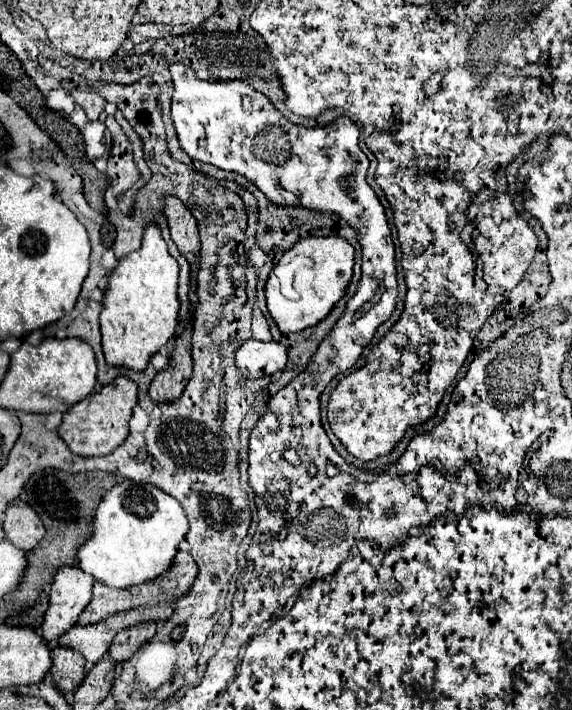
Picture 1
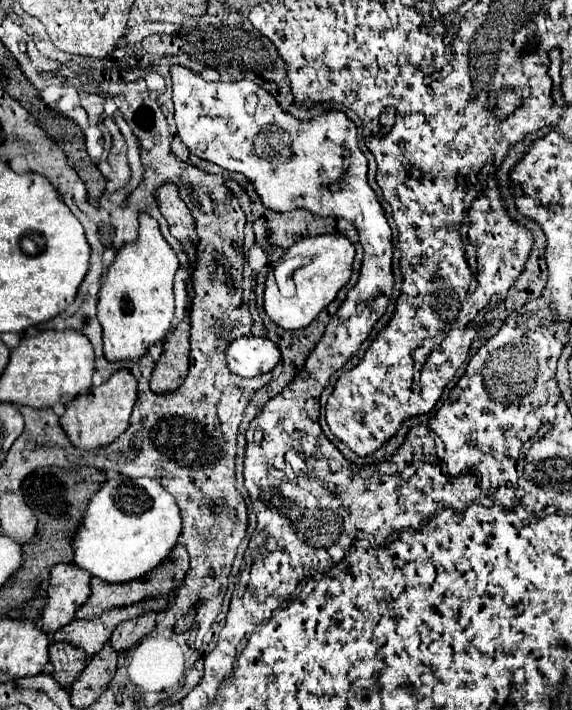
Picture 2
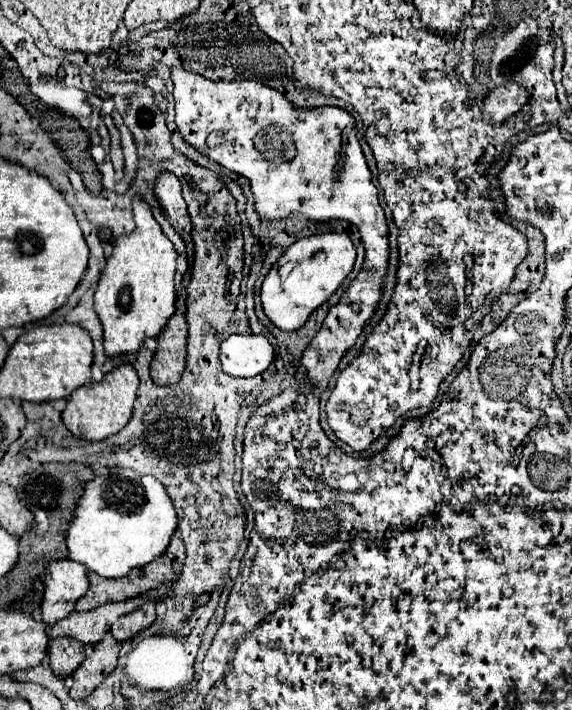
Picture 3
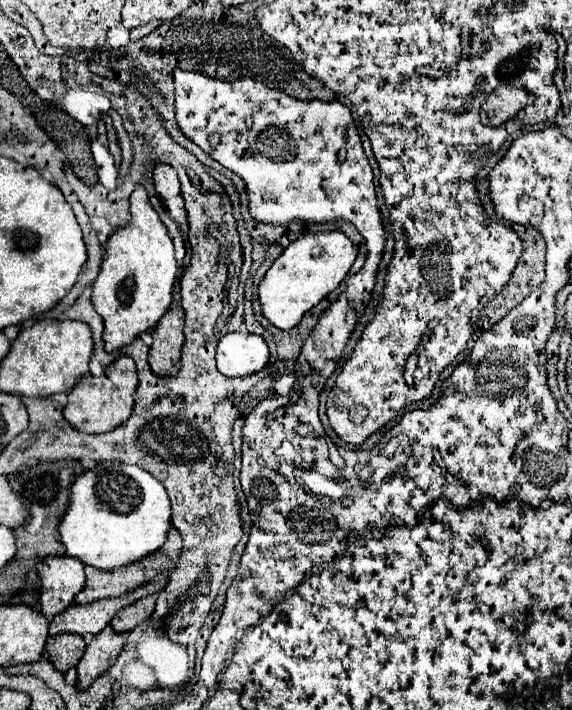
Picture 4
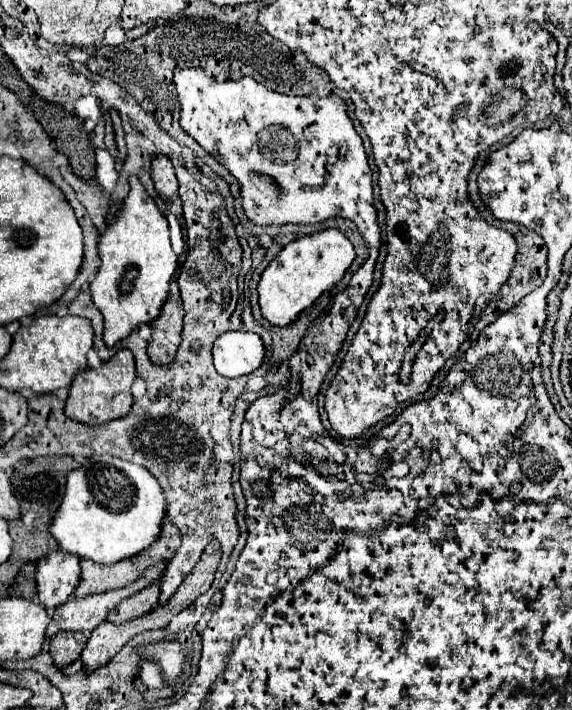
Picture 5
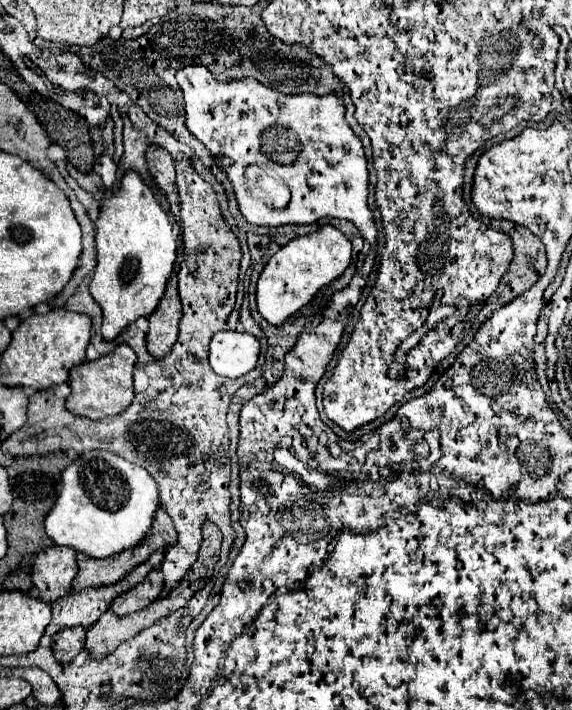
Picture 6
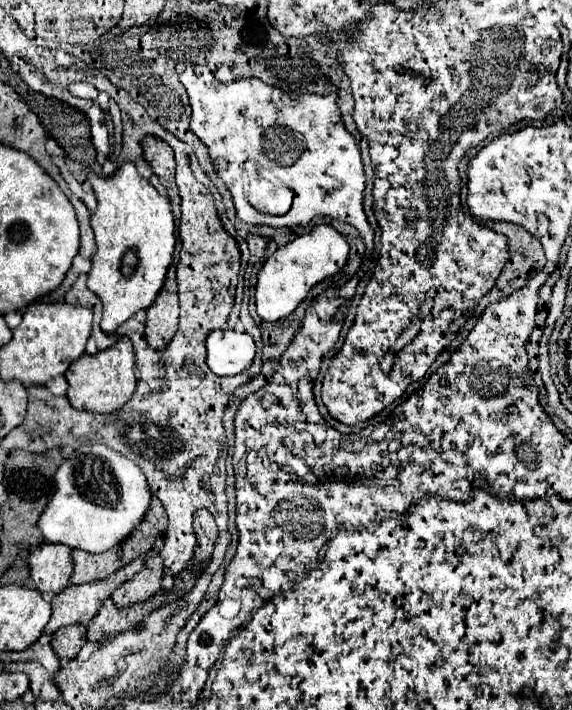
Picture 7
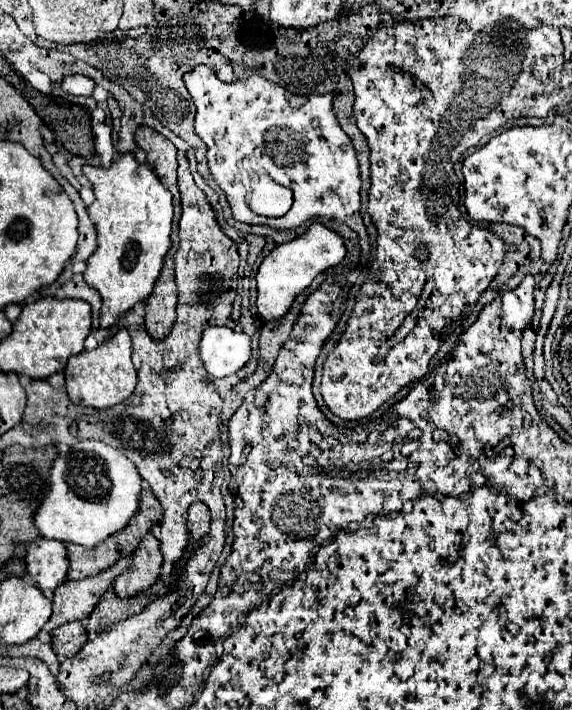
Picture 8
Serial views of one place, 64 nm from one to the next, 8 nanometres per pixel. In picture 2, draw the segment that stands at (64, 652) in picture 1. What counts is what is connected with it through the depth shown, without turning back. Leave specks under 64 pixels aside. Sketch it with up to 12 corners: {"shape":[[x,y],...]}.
{"shape":[[68,642],[48,646],[54,680],[68,688],[86,666],[86,652]]}

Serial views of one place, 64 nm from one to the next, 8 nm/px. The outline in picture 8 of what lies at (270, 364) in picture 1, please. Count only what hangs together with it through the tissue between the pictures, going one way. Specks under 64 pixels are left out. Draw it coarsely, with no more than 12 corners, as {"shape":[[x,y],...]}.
{"shape":[[208,326],[198,344],[214,378],[250,360],[248,334]]}

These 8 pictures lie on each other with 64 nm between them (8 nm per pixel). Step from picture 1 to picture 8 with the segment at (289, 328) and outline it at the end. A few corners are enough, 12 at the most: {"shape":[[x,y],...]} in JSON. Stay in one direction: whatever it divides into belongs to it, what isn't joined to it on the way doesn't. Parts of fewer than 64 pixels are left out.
{"shape":[[314,222],[260,264],[258,314],[276,320],[324,270],[344,240]]}

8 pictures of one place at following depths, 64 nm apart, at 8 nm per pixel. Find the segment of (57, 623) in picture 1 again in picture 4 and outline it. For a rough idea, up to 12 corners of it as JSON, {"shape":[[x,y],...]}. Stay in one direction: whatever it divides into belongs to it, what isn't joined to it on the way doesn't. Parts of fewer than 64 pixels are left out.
{"shape":[[72,556],[40,562],[46,618],[66,610],[84,588],[84,564]]}

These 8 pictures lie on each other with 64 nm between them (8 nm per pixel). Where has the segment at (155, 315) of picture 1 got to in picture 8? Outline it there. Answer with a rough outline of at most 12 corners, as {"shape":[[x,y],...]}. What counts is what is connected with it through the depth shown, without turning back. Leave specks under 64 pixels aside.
{"shape":[[130,152],[84,164],[98,248],[84,280],[108,328],[152,294],[172,194]]}

